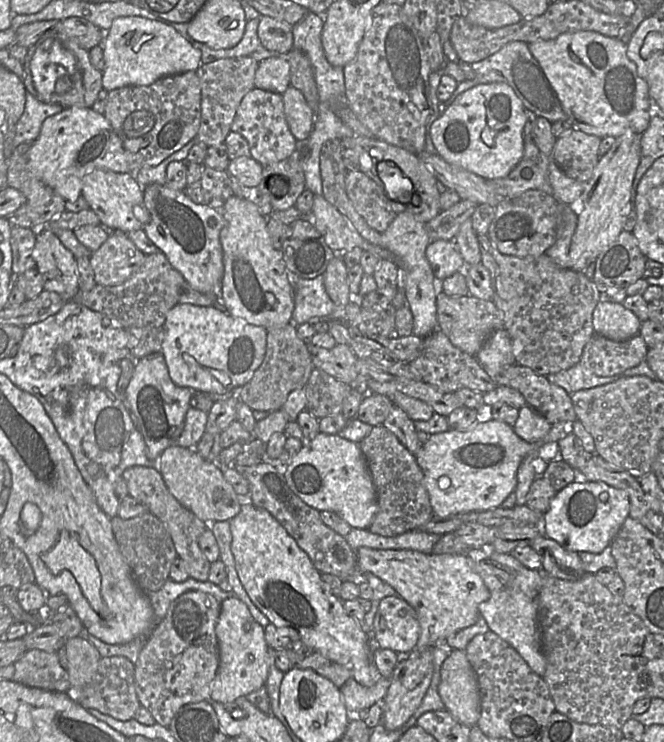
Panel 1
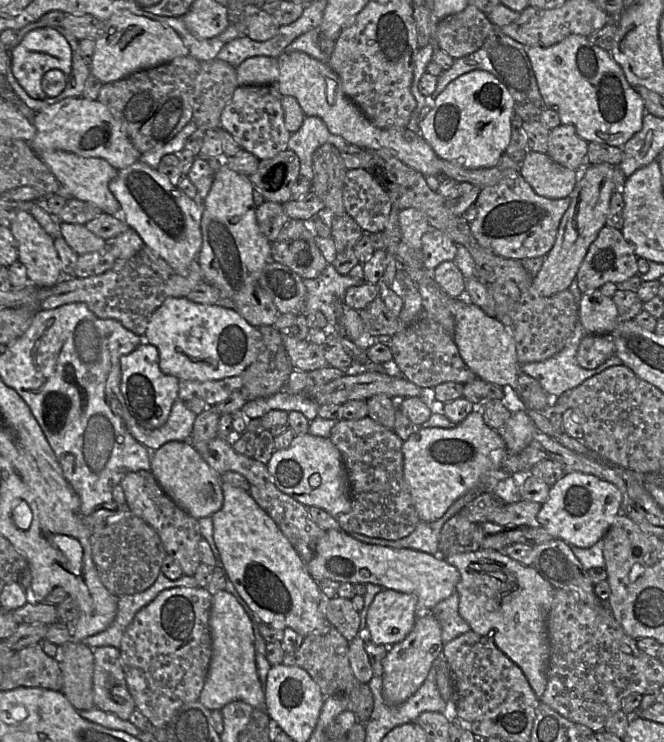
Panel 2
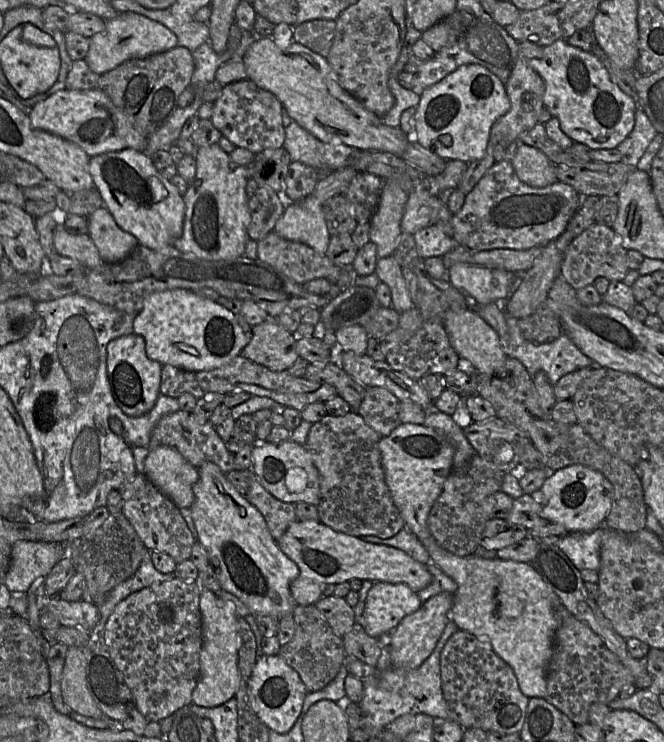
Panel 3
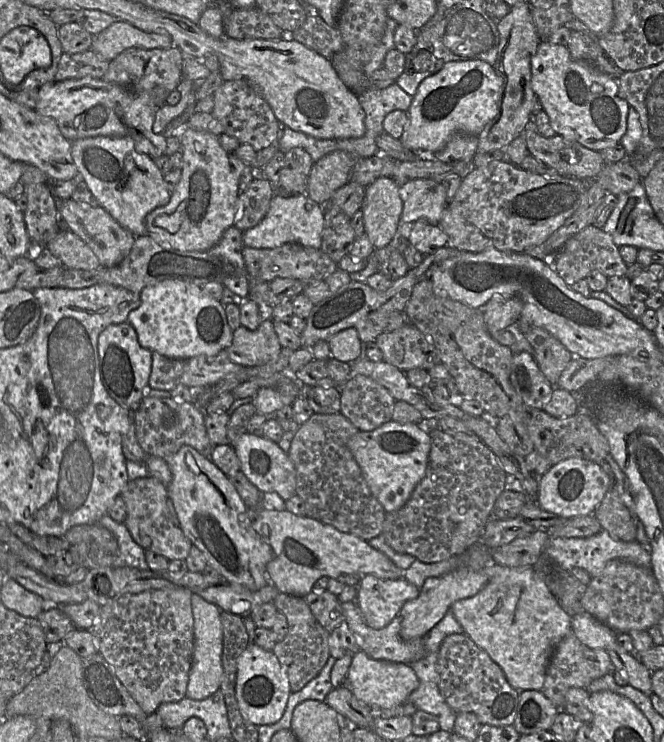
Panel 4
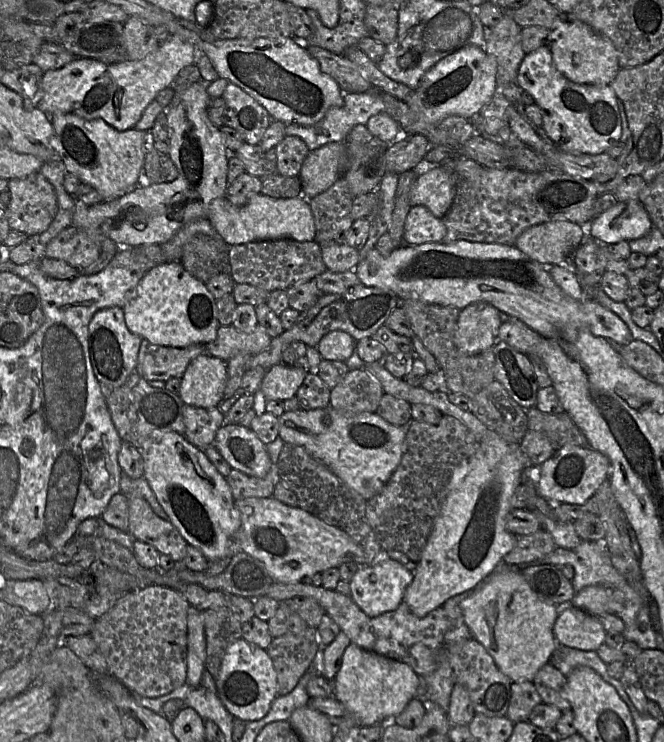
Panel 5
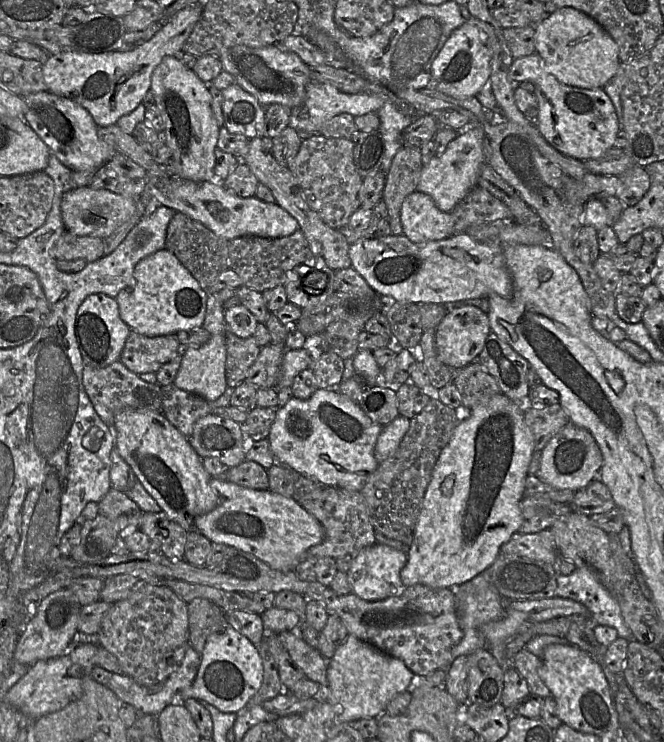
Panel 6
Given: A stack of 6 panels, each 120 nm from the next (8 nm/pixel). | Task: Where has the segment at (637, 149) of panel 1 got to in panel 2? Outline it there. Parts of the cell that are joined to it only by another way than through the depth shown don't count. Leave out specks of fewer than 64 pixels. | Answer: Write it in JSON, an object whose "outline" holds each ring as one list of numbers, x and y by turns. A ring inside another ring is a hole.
{"outline":[[601,163,587,165,577,172,577,184,571,193,571,203,564,213,553,248,545,256,539,272,532,277,530,292,535,297,550,297,567,290,583,262,590,245,597,238,599,231,606,226,610,199,616,191,614,183,615,165]]}

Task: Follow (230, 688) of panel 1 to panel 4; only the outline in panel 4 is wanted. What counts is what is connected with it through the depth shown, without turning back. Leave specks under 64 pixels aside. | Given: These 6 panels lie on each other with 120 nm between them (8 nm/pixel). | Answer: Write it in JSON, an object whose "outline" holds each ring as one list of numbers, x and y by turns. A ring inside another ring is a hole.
{"outline":[[192,594,191,608,194,620,194,650,186,696,193,700,203,700,220,689,224,673,222,666,223,629,220,618,221,609,198,594]]}

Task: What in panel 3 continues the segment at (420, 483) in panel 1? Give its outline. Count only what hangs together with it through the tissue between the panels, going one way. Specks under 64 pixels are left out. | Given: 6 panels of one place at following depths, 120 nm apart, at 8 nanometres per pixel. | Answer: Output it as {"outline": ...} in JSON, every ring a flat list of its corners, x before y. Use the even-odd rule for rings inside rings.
{"outline":[[356,411,343,416,327,415,313,423,304,444,320,477,319,521,356,537,391,538,405,528,385,482,379,442,382,436]]}

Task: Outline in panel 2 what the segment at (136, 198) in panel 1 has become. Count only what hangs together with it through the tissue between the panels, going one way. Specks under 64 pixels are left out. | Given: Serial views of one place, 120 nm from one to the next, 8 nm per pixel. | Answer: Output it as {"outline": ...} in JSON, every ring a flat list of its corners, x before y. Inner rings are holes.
{"outline":[[65,151,41,152,39,157,51,170,61,187,66,188,74,199,97,206,103,213,121,220,120,204,109,189,109,183,116,176,117,170,106,160,82,157]]}

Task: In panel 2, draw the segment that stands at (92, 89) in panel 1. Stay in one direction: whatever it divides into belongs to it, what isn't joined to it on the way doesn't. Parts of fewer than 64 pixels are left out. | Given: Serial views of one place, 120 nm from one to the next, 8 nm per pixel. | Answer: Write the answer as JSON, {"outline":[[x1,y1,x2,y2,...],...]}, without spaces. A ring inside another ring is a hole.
{"outline":[[62,27,51,28,54,28,66,38,72,50,72,70,69,74,67,85,63,92,53,97,53,99,59,98,59,101,61,101,65,98,82,97,86,79,91,74,91,71,80,54,79,40]]}

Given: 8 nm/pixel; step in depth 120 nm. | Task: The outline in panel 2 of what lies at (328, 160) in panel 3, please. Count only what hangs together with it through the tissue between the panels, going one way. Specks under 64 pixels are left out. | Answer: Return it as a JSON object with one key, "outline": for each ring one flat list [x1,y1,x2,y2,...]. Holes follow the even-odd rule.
{"outline":[[306,116,300,129,290,135,288,150,293,151,299,159,300,175,310,181,313,179,313,154,317,148,325,143,334,145,339,151,344,150,348,145,343,137,332,134,323,120,317,116]]}

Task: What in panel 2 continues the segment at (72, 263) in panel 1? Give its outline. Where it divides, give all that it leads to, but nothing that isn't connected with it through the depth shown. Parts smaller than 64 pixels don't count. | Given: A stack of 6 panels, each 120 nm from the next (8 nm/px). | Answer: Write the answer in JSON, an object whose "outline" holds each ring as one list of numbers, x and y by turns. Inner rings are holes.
{"outline":[[19,212,8,225,18,249,18,262,27,269,31,284,51,288,63,278,54,238,28,212]]}

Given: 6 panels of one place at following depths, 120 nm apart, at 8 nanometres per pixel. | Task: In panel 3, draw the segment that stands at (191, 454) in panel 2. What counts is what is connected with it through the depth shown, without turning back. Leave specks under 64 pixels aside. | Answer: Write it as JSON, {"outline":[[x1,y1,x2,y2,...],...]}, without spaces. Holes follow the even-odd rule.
{"outline":[[151,448,144,462,144,474,178,508,190,508,194,502,193,486,199,479,198,468,176,449]]}

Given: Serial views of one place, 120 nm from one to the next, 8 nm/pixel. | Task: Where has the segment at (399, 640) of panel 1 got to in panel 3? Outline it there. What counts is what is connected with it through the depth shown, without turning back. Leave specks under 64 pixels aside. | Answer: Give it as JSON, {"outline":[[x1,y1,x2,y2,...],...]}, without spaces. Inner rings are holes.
{"outline":[[375,582,367,594,364,610,364,629,373,638,390,635,402,619,416,612,422,602,416,592,406,584]]}

